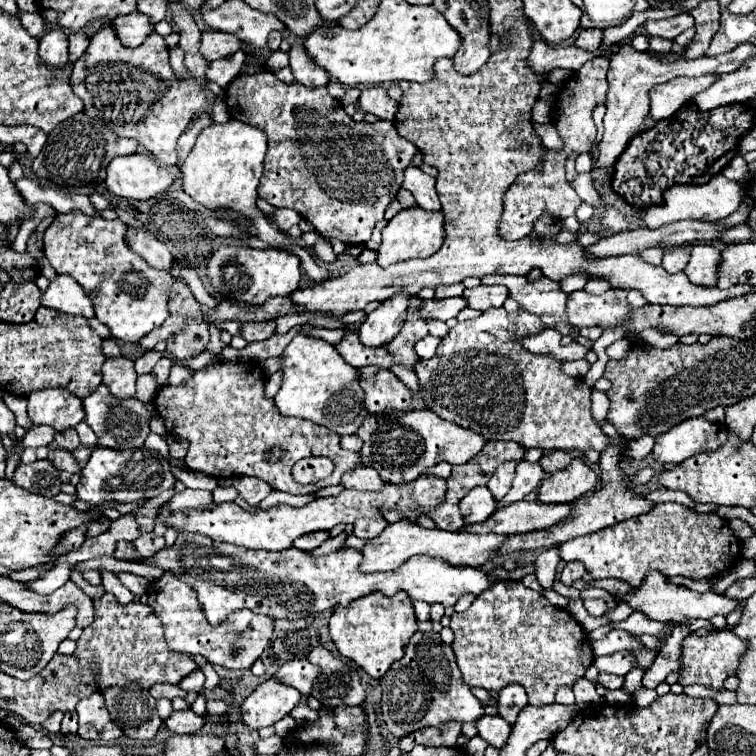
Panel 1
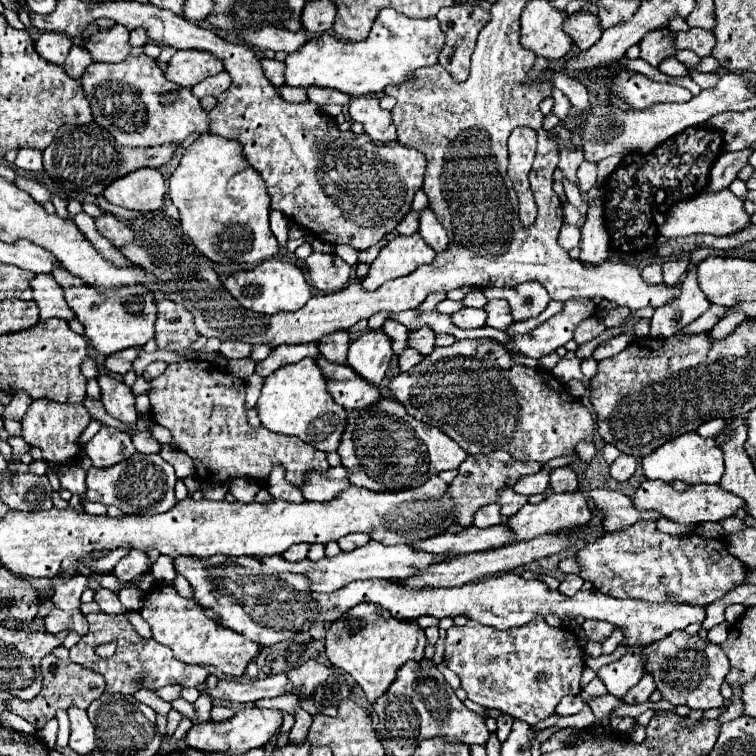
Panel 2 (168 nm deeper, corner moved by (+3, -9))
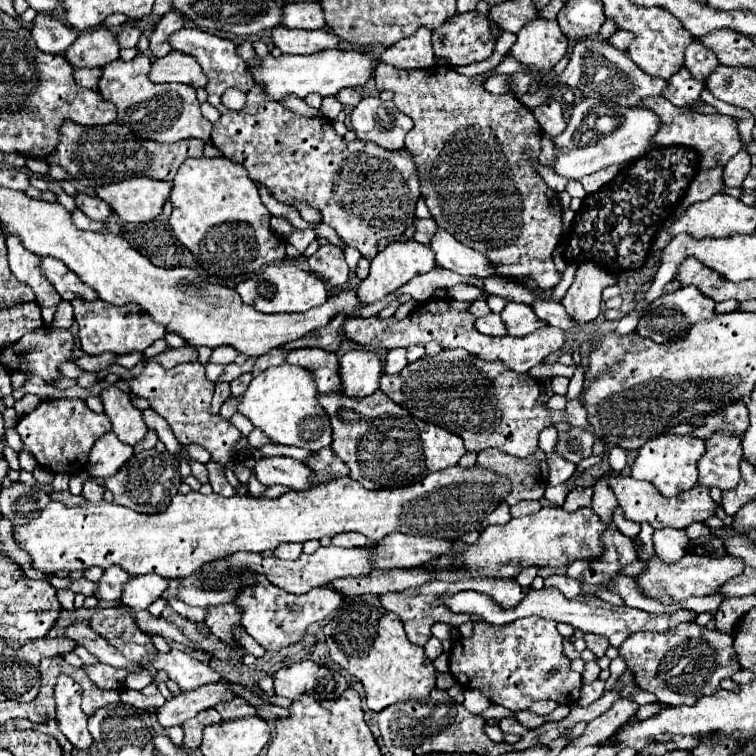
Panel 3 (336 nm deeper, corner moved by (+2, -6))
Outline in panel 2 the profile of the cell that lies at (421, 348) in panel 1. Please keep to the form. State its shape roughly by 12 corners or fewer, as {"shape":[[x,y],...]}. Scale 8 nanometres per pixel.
{"shape":[[405,348],[399,356],[399,372],[419,364],[423,356]]}

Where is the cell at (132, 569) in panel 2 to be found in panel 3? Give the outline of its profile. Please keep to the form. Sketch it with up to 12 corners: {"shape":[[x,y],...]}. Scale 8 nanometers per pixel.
{"shape":[[112,565],[98,581],[98,599],[122,597],[130,573]]}

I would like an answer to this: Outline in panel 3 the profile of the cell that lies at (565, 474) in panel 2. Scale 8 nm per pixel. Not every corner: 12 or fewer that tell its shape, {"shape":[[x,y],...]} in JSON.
{"shape":[[574,487],[566,501],[566,511],[590,507],[592,487]]}

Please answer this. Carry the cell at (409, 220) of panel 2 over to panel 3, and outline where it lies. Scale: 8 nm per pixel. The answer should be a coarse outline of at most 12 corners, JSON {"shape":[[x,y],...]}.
{"shape":[[414,219],[414,239],[428,245],[436,231],[434,219]]}

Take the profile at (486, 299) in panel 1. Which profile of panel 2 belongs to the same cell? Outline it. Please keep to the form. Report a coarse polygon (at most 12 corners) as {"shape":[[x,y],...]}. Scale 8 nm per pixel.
{"shape":[[507,300],[485,306],[487,324],[507,330],[515,320]]}

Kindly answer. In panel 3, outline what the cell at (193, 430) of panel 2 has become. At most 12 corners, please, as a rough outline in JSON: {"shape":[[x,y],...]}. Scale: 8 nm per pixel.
{"shape":[[148,361],[130,389],[182,445],[226,467],[242,435],[212,413],[202,363]]}

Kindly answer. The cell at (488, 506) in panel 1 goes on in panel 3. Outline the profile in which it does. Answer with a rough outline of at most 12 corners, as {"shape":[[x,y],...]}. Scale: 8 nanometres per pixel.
{"shape":[[500,503],[482,523],[482,529],[494,523],[510,521],[510,507]]}

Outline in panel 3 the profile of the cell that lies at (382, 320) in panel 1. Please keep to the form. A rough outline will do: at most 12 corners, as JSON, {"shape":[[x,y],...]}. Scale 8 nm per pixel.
{"shape":[[376,351],[340,357],[342,393],[366,397],[378,389]]}

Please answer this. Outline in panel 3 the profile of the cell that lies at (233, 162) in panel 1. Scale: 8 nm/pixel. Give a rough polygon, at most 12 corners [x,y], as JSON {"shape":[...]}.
{"shape":[[190,157],[172,231],[210,275],[286,257],[244,165]]}

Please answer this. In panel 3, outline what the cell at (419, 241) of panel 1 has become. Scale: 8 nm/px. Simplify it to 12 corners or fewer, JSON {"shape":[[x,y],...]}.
{"shape":[[414,239],[392,241],[370,263],[358,297],[370,305],[436,267]]}

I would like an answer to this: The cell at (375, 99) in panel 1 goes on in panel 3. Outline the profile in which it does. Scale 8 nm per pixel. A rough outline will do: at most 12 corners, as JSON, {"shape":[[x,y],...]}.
{"shape":[[364,97],[354,107],[358,139],[402,149],[412,119],[392,101]]}

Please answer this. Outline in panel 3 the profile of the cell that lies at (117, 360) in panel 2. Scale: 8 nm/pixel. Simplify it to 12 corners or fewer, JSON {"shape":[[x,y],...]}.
{"shape":[[80,355],[78,367],[98,373],[114,365],[118,355]]}

